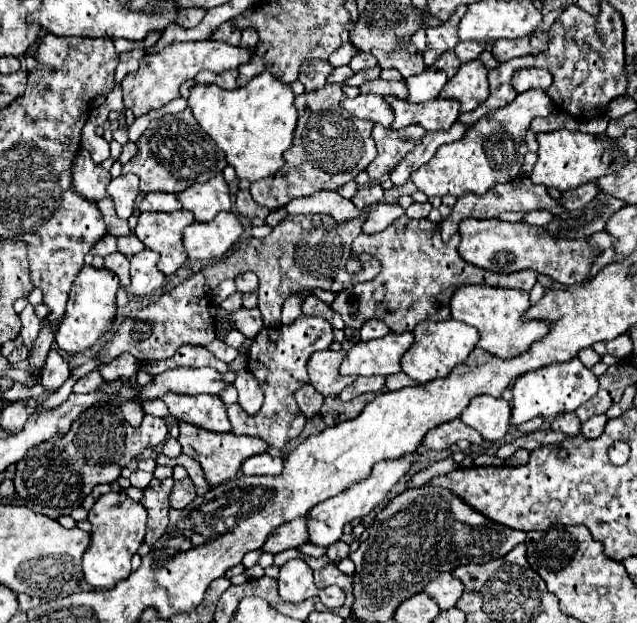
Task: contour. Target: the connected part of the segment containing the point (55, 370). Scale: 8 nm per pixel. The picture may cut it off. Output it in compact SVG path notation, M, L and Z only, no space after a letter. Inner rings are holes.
M50 349L46 365L42 369L42 377L40 377L42 385L46 389L58 389L68 377L70 377L70 369L66 359L56 349Z

